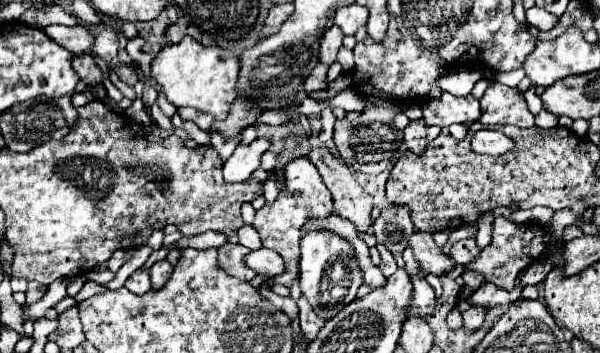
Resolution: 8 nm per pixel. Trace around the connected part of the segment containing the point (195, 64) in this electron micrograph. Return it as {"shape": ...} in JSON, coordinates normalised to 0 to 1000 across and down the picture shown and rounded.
{"shape":[[[305,105],[298,122],[272,133],[255,161],[252,207],[292,303],[322,303],[352,320],[362,343],[378,337],[385,292],[395,280],[398,167],[382,139],[342,133],[322,105]]]}

